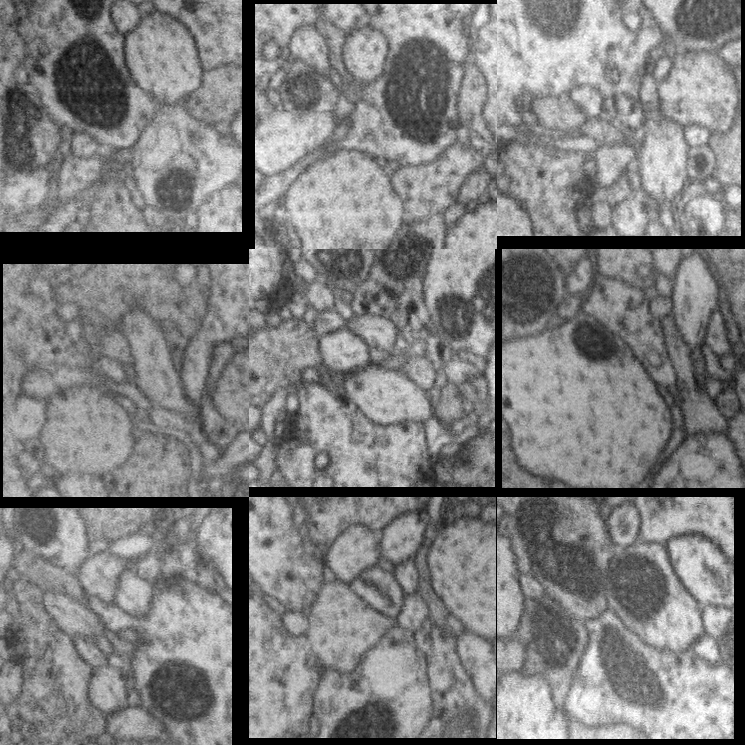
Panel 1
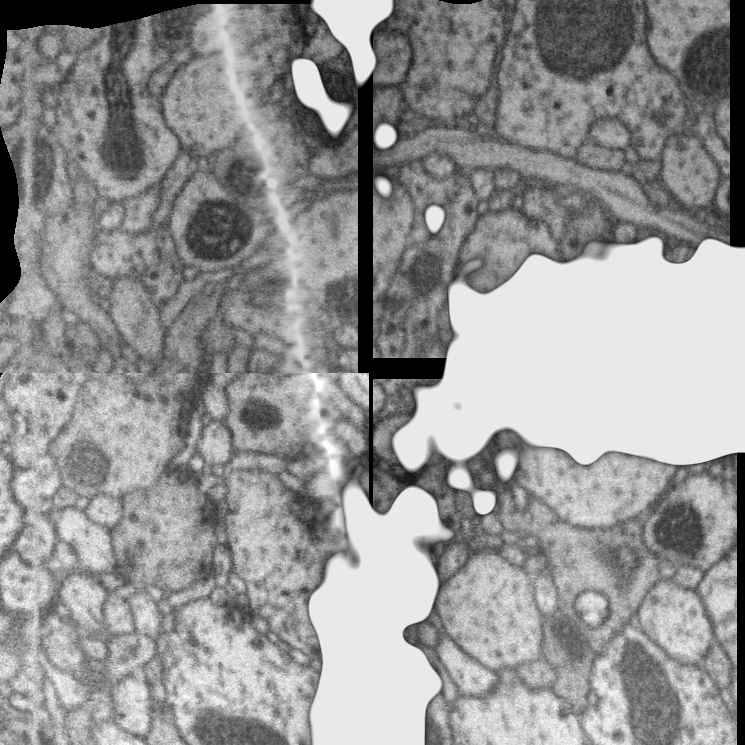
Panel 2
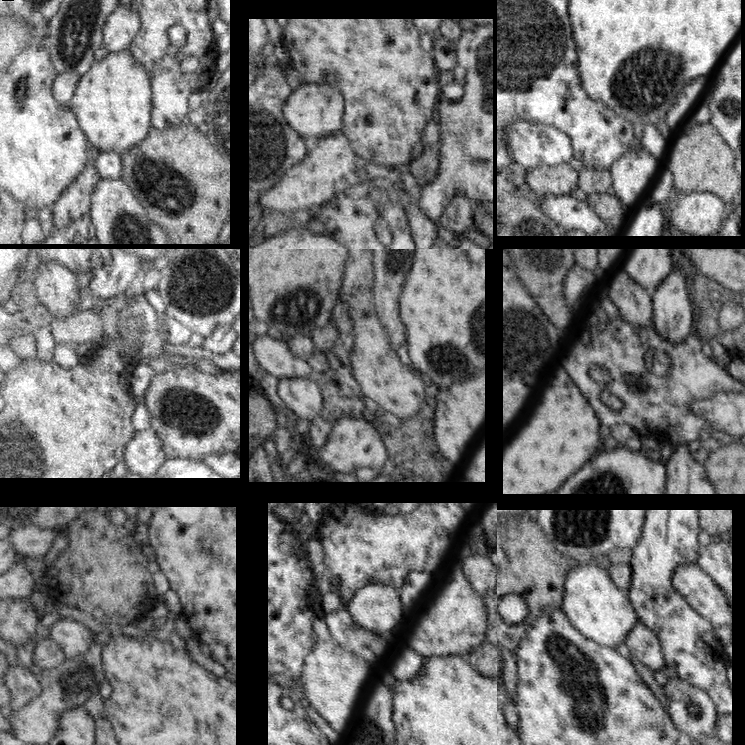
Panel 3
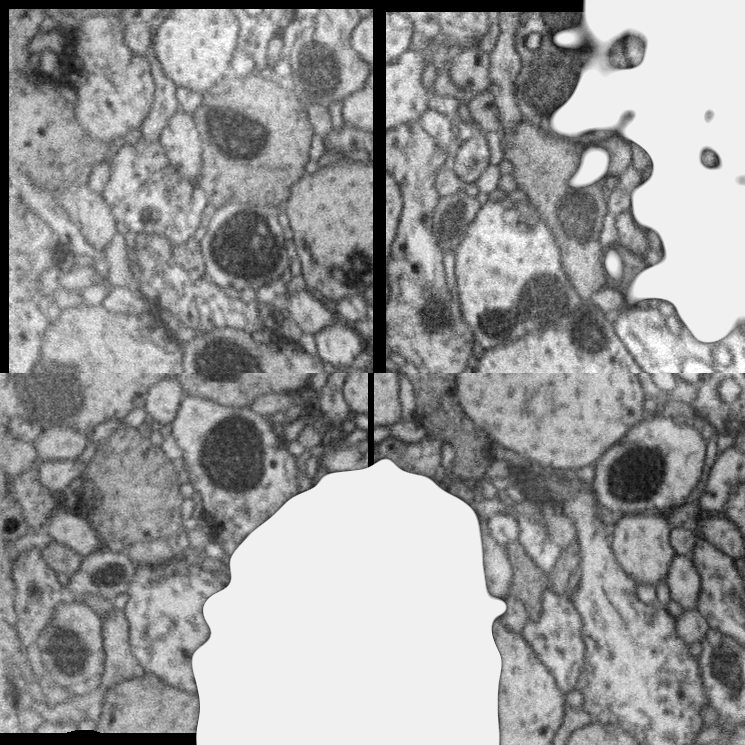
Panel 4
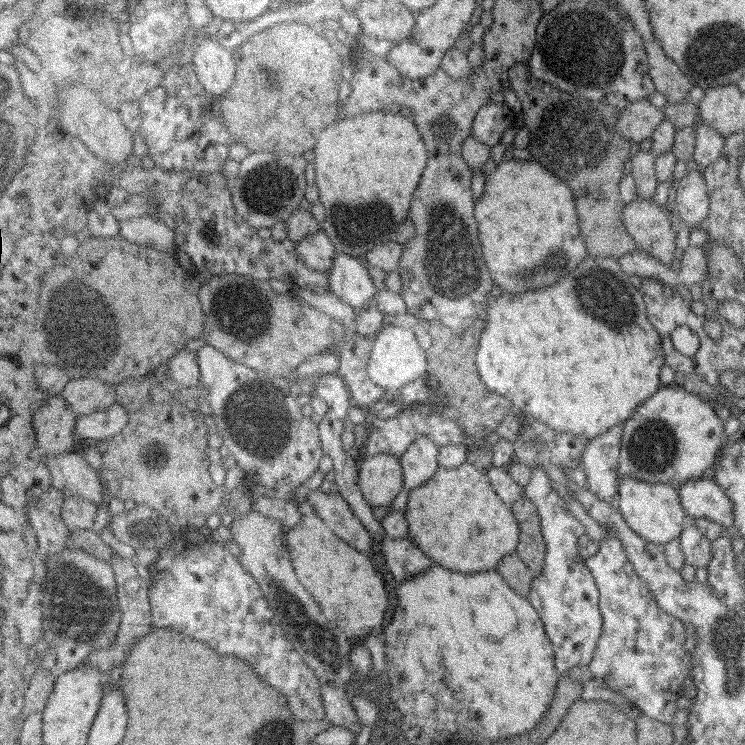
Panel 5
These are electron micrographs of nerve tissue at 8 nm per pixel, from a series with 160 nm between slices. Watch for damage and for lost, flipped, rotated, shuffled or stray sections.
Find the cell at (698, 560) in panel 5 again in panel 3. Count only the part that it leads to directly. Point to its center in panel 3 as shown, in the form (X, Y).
(645, 644)

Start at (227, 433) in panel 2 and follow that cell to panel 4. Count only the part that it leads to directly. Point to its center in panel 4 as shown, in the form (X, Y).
(165, 400)

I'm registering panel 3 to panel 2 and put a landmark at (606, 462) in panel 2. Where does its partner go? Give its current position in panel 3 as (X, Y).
(532, 445)

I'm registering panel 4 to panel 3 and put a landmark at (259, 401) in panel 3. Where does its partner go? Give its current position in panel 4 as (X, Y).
(302, 360)

